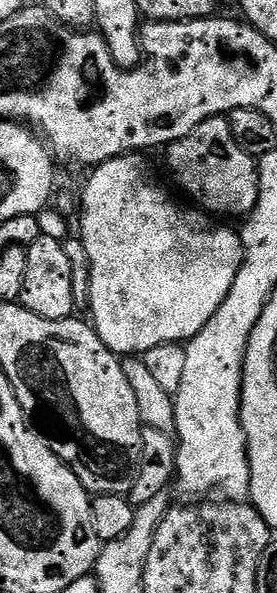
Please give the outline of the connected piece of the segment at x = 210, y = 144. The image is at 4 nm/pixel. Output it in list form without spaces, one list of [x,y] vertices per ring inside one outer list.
[[[224,116],[202,122],[193,132],[186,134],[186,138],[167,145],[166,152],[173,178],[180,183],[181,190],[192,199],[189,201],[195,207],[216,218],[246,218],[254,210],[260,189],[260,165],[257,157],[246,154],[246,150],[234,142],[234,134],[230,134],[230,126]]]

